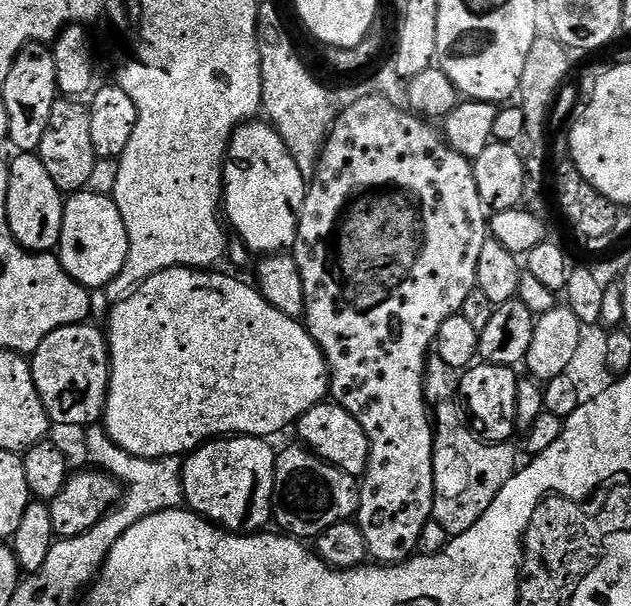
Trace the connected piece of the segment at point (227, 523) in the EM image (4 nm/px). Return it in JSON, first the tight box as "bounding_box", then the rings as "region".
{"bounding_box":[181,435,277,533],"region":[[[236,435],[228,439],[214,439],[207,441],[192,453],[184,458],[183,468],[181,471],[181,486],[185,492],[185,505],[188,506],[192,512],[199,514],[207,521],[213,522],[214,525],[230,532],[230,533],[255,533],[266,528],[265,524],[270,524],[273,516],[273,476],[275,475],[275,463],[277,462],[277,453],[272,449],[268,440],[260,437],[238,437]]]}

